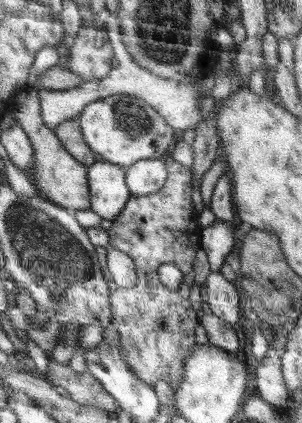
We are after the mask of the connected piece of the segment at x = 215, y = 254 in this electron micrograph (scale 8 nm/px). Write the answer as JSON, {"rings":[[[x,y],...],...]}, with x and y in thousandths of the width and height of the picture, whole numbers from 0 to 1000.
{"rings":[[[709,520],[699,534],[675,539],[672,591],[685,598],[695,641],[725,641],[748,626],[748,605],[788,577],[785,530]]]}

